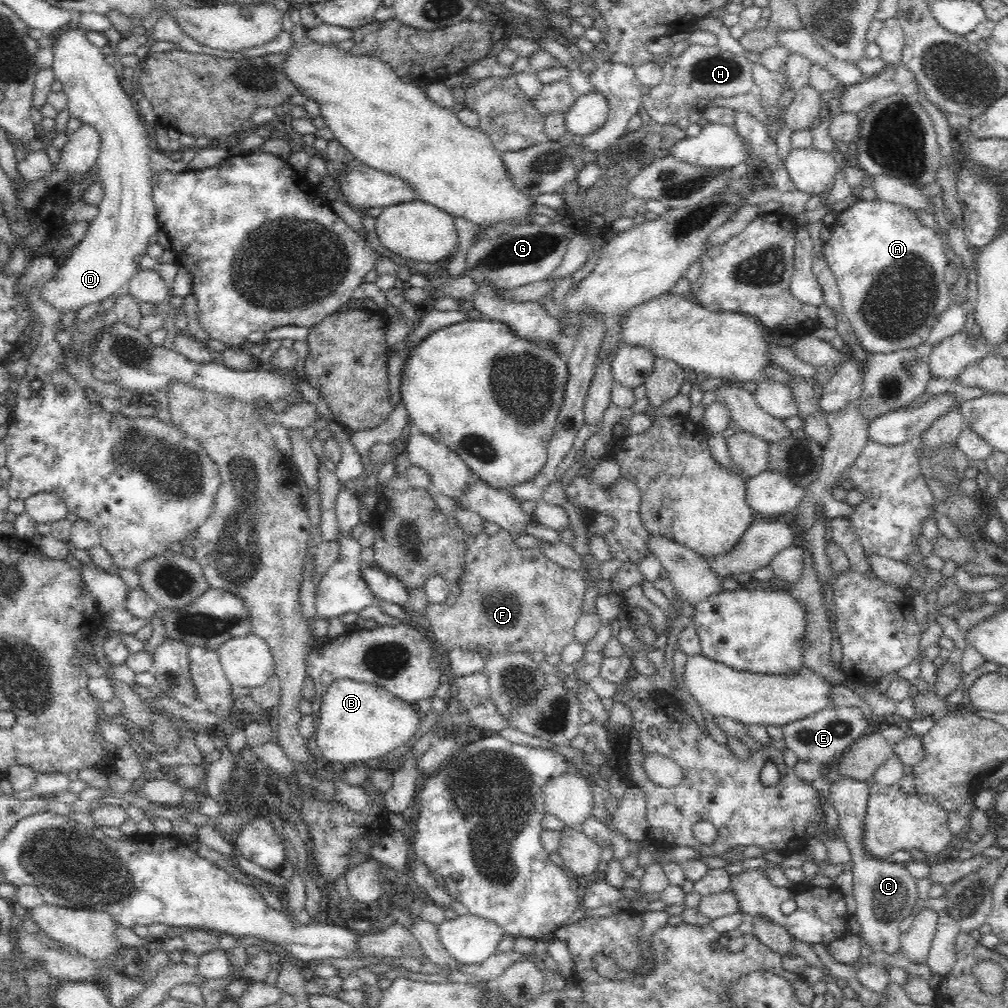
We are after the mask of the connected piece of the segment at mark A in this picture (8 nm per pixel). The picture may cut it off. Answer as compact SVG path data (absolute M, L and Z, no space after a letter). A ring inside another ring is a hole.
M876 198L860 200L840 210L836 222L825 233L822 253L836 277L842 311L862 348L868 354L884 354L926 343L938 317L954 302L945 283L944 268L948 259L938 232L924 225L908 207Z

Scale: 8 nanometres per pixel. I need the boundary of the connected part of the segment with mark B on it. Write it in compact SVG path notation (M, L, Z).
M336 680L326 688L319 702L321 710L314 723L314 742L319 758L338 768L351 763L376 762L392 750L406 746L420 728L422 715L415 704L370 683Z

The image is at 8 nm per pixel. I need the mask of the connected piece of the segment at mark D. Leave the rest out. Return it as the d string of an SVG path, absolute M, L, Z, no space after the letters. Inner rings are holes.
M77 29L62 32L51 45L54 52L54 67L51 69L55 78L62 83L66 107L70 117L78 118L83 124L92 126L101 138L101 148L98 156L99 180L101 180L103 199L98 208L96 218L89 223L86 236L67 256L57 270L56 276L47 280L42 288L42 301L48 303L59 316L70 312L78 312L84 306L100 304L114 294L125 290L126 284L141 269L141 258L146 255L150 244L150 236L154 236L160 227L152 198L152 162L150 151L153 149L152 131L143 123L140 113L134 110L134 104L124 92L118 76L118 67L109 65L101 50L91 44L85 32Z

